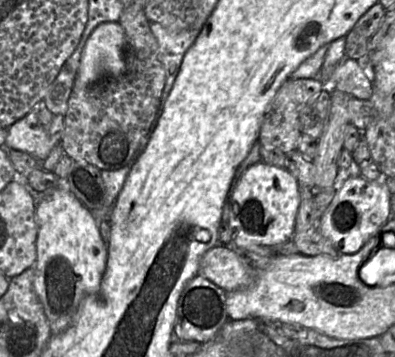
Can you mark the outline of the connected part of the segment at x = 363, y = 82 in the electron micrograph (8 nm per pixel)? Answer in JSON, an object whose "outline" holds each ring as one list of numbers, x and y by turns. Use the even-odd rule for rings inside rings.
{"outline":[[344,58,329,75,329,87,361,100,369,100,373,84,357,60]]}

